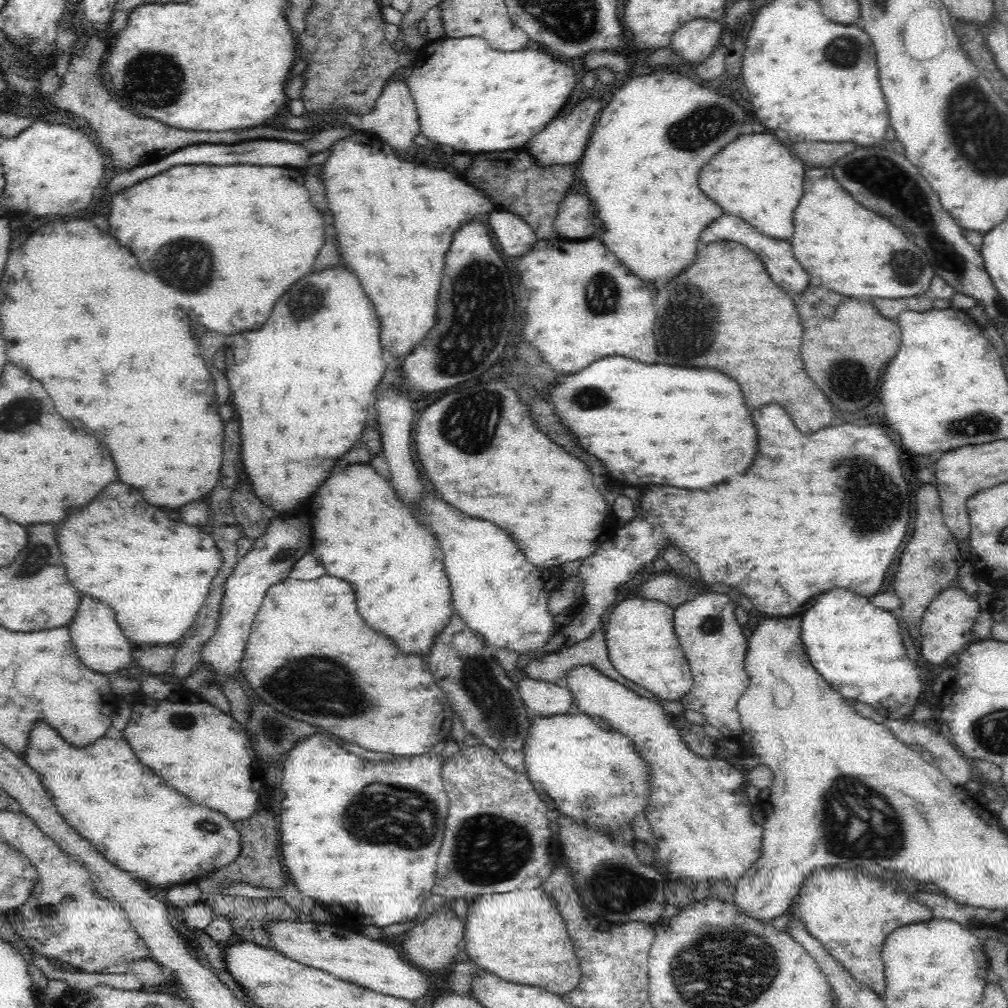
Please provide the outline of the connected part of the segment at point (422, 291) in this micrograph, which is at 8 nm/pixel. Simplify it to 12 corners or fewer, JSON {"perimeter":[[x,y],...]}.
{"perimeter":[[353,129],[321,166],[340,264],[396,362],[480,190]]}

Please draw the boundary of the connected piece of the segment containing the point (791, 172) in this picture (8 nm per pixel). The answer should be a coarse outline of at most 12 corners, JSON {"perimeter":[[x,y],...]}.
{"perimeter":[[772,134],[740,136],[700,190],[768,237],[794,234],[804,168]]}

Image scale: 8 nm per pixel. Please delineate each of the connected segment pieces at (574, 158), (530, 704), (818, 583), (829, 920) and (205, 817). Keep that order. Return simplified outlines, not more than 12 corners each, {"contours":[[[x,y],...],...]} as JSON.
{"contours":[[[598,98],[578,101],[529,140],[542,166],[578,164]],[[528,677],[518,692],[532,717],[566,715],[568,687]],[[778,404],[744,478],[650,486],[580,572],[590,638],[666,542],[770,616],[884,582],[910,520],[878,426]],[[836,866],[802,883],[799,918],[884,992],[886,936],[933,919],[910,894]],[[36,722],[58,812],[156,886],[232,864],[240,833],[138,762]]]}

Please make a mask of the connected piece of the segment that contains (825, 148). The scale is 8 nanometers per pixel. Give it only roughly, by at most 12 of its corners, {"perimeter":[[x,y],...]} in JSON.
{"perimeter":[[792,142],[790,150],[812,168],[836,164],[854,142]]}

